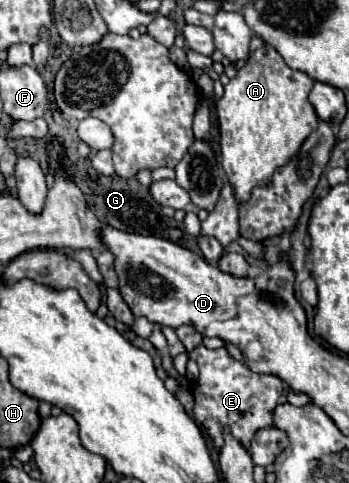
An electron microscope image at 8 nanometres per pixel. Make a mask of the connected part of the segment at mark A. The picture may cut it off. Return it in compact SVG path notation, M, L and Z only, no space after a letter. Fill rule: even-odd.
M263 45L225 85L225 95L217 101L221 163L237 201L247 201L253 187L267 185L275 169L285 165L317 127L319 117L307 101L313 83L305 73L291 71L271 45Z

